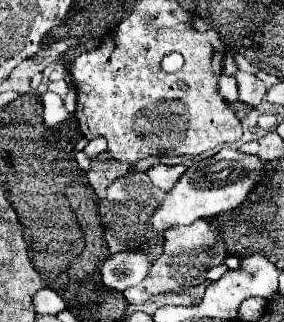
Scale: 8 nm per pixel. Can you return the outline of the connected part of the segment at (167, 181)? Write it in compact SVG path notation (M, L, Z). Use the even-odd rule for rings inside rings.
M156 164L154 168L148 170L148 176L154 186L158 186L164 192L170 192L170 188L174 188L174 184L178 182L178 176L182 176L182 172L186 172L186 166Z

